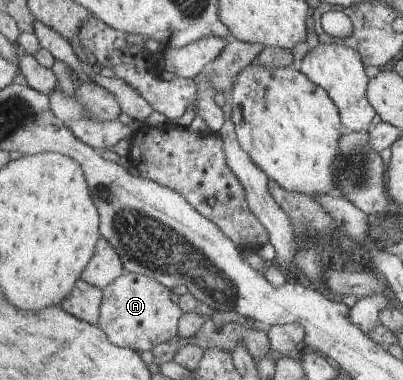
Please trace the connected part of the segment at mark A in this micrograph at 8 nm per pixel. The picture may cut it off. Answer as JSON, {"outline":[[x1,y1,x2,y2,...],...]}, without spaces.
{"outline":[[126,271,104,290,98,325,119,346,135,349,138,353,152,351,160,343,179,335,179,323,185,313,170,295,172,290,157,279]]}

